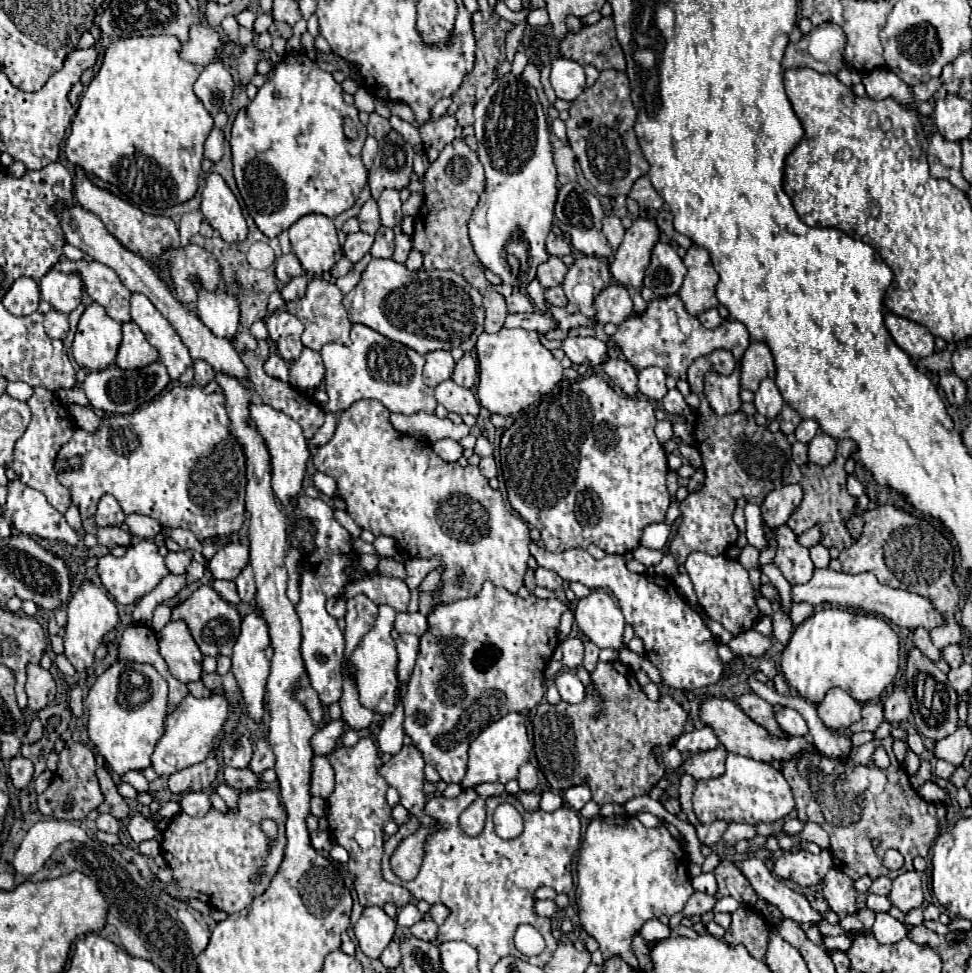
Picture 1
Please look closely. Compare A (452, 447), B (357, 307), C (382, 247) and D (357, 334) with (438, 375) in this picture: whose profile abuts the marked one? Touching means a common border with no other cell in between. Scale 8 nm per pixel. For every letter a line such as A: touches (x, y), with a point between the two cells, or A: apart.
A: apart
B: touches (438, 349)
C: apart
D: touches (423, 373)

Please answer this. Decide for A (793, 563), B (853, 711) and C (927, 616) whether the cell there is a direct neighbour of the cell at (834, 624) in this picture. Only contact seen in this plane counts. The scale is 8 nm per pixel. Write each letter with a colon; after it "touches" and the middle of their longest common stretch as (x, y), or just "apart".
A: apart
B: touches (844, 691)
C: touches (859, 610)

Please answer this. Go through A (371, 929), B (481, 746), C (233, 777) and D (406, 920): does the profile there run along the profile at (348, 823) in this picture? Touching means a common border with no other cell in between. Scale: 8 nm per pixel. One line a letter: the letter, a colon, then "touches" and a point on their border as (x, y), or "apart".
A: touches (374, 905)
B: apart
C: apart
D: touches (405, 905)

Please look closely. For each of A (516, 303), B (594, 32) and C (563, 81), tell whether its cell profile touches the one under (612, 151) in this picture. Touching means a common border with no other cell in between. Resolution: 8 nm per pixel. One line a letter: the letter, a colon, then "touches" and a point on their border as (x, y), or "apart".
A: apart
B: touches (613, 68)
C: touches (578, 96)

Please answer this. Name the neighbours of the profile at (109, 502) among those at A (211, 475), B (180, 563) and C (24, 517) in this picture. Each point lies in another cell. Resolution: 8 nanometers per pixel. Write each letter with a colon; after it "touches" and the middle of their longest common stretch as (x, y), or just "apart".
A: touches (116, 501)
B: apart
C: apart

